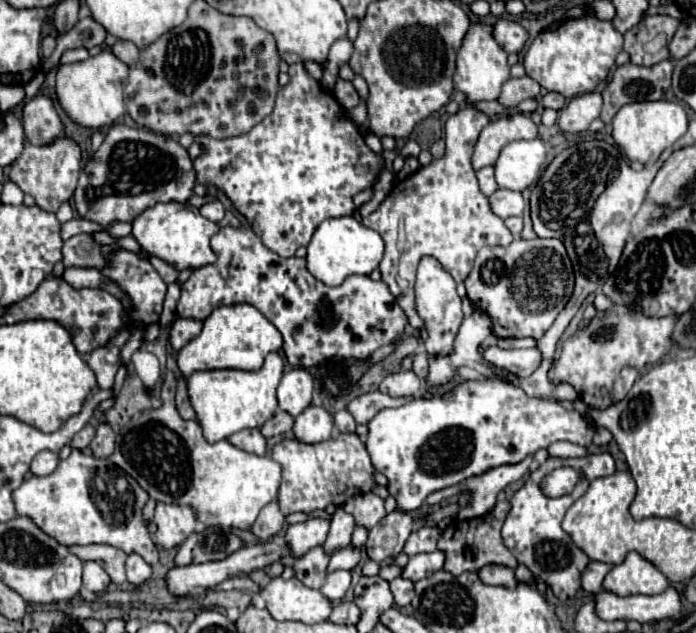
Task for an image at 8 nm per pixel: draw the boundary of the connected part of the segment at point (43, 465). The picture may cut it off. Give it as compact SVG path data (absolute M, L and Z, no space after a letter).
M42 451L32 461L32 473L34 475L50 475L58 467L58 453L54 451Z

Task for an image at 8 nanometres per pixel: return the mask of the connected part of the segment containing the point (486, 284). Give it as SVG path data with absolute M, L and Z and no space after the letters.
M514 239L508 247L486 245L466 277L468 299L492 319L496 337L542 337L568 303L572 289L572 263L558 239Z

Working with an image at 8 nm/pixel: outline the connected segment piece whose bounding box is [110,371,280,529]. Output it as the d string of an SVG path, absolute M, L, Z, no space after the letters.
M166 373L162 385L162 405L136 415L118 437L110 461L134 477L146 493L162 503L190 505L204 525L248 529L260 509L274 501L280 487L280 465L270 455L254 455L234 447L230 441L210 445L202 437L198 421L184 421L174 405L176 377Z

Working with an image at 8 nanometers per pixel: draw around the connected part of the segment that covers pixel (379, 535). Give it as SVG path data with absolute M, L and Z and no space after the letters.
M392 511L388 513L376 527L370 529L368 541L366 541L366 553L372 561L380 563L388 557L394 557L402 551L404 545L400 545L398 531L404 531L404 543L412 531L412 517L404 511Z

